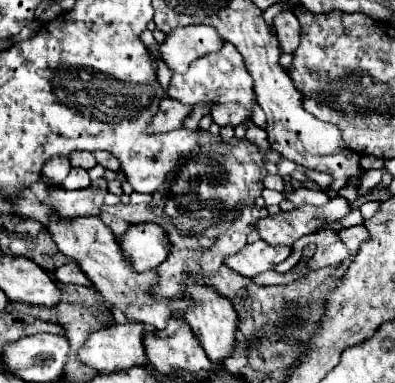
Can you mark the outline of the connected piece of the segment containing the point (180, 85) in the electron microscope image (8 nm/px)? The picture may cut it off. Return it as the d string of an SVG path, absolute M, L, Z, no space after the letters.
M224 42L224 46L214 52L198 58L192 62L186 74L174 74L168 86L168 96L180 100L182 104L242 104L248 108L248 112L254 112L256 96L252 90L252 78L244 66L242 54L230 44Z

